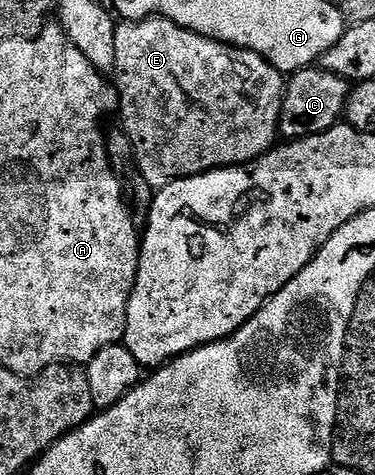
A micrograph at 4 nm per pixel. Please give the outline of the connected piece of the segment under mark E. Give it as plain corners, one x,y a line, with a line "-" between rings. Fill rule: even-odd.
150,17
144,21
134,22
132,25
121,25
116,30
115,77
117,79
115,78
115,83
119,88
119,112
121,111
121,119
125,122
123,131
128,135
129,142
133,144
136,168
150,185
164,185
175,179
190,179
192,175
216,171
218,167
249,165
260,159
262,155
268,155
274,150
278,142
276,141
277,130
282,130
283,127
287,79
268,59
264,59
262,55
257,55
254,51
246,51
216,39
210,39
207,35
199,35
196,31
190,31
188,27
180,27
177,23
172,23
170,19
160,17

